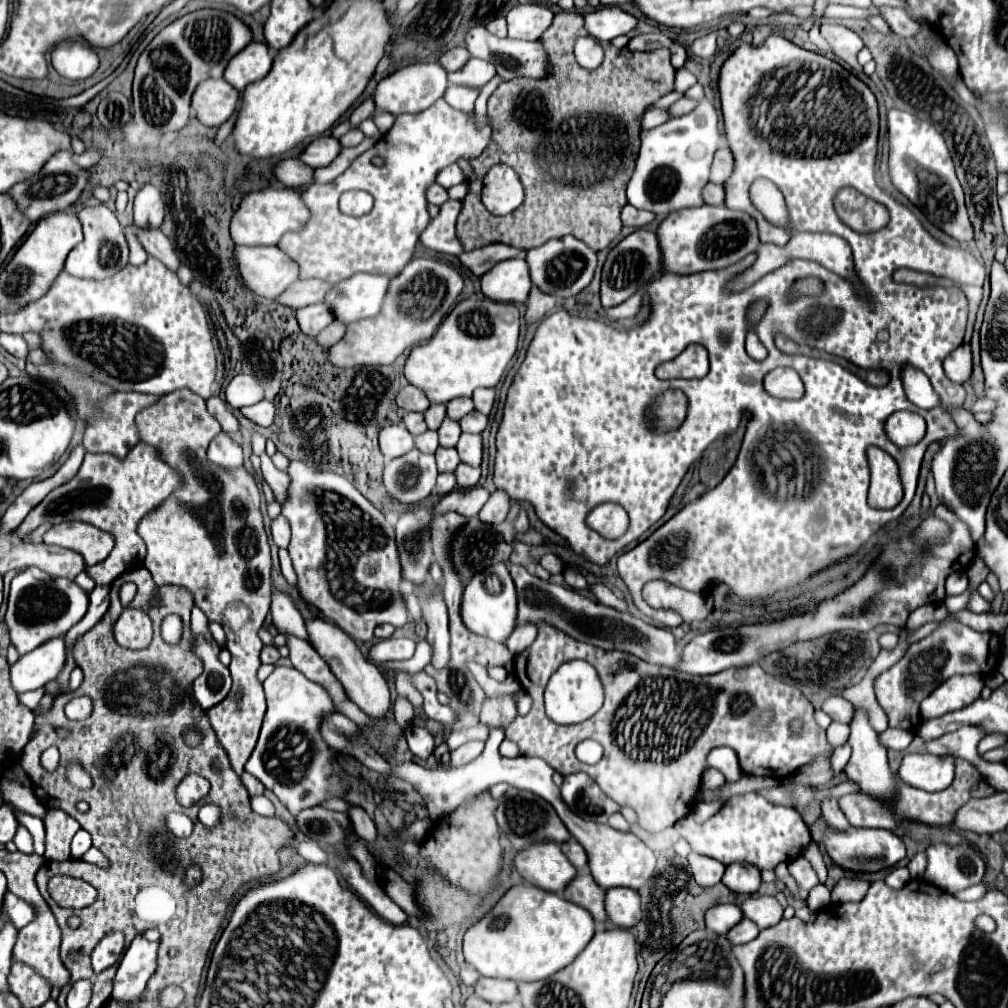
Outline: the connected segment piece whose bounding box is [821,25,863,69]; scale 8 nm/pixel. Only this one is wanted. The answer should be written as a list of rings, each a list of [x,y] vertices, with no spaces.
[[[821,25],[821,35],[839,59],[853,69],[857,67],[857,53],[863,49],[863,41],[855,31],[841,25]]]

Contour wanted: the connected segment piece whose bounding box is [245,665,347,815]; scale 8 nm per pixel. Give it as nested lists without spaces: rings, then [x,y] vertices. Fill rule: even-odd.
[[[275,665],[273,673],[263,681],[263,689],[267,697],[267,713],[257,747],[249,757],[245,771],[271,789],[291,815],[319,805],[329,797],[341,797],[347,791],[347,785],[333,775],[329,763],[333,753],[317,731],[321,717],[335,711],[329,693],[319,683],[305,679],[297,669],[283,665]],[[297,733],[301,733],[301,739],[295,739]]]

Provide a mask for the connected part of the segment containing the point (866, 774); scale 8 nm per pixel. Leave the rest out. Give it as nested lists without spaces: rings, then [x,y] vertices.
[[[857,707],[855,715],[853,715],[851,723],[849,723],[849,727],[851,727],[851,735],[849,735],[847,743],[851,745],[853,753],[851,753],[851,759],[849,759],[847,767],[845,767],[847,777],[851,781],[859,783],[861,791],[865,791],[869,795],[877,795],[877,797],[889,797],[889,795],[893,795],[895,777],[893,777],[893,773],[889,771],[889,765],[887,765],[887,749],[881,745],[879,733],[871,727],[867,711],[861,709],[861,707]]]

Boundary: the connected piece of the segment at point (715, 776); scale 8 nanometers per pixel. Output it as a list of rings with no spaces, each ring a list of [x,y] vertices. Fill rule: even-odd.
[[[707,769],[701,777],[701,789],[709,791],[709,789],[719,789],[721,785],[725,785],[725,777],[721,771],[717,769]]]

